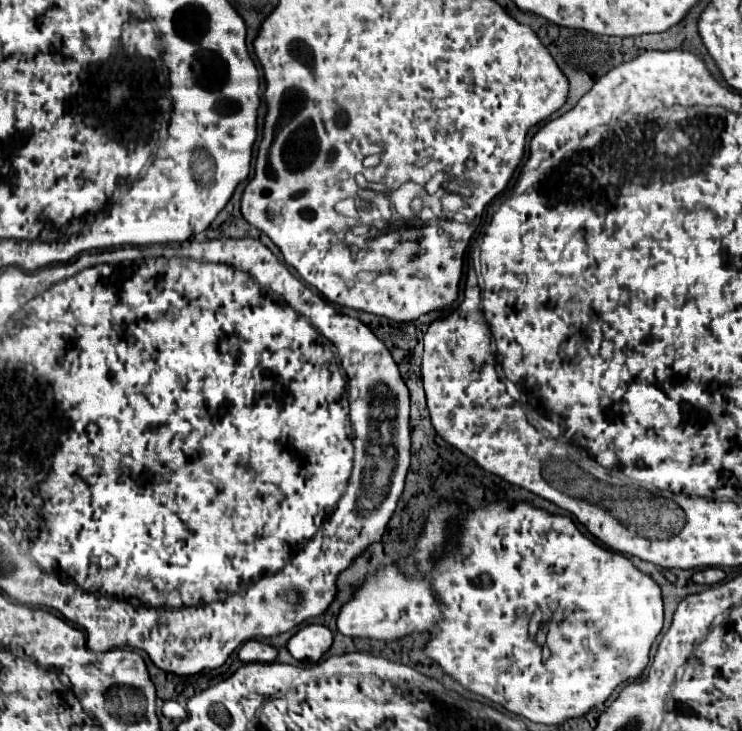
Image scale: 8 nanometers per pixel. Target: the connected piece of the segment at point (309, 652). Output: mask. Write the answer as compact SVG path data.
M305 625L299 629L287 643L289 653L295 659L307 659L307 661L319 661L323 653L331 647L333 635L323 625Z

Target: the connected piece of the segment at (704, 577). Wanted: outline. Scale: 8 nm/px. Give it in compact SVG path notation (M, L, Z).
M701 569L693 575L693 581L701 585L715 585L715 583L721 583L723 579L725 579L725 573L721 569Z

